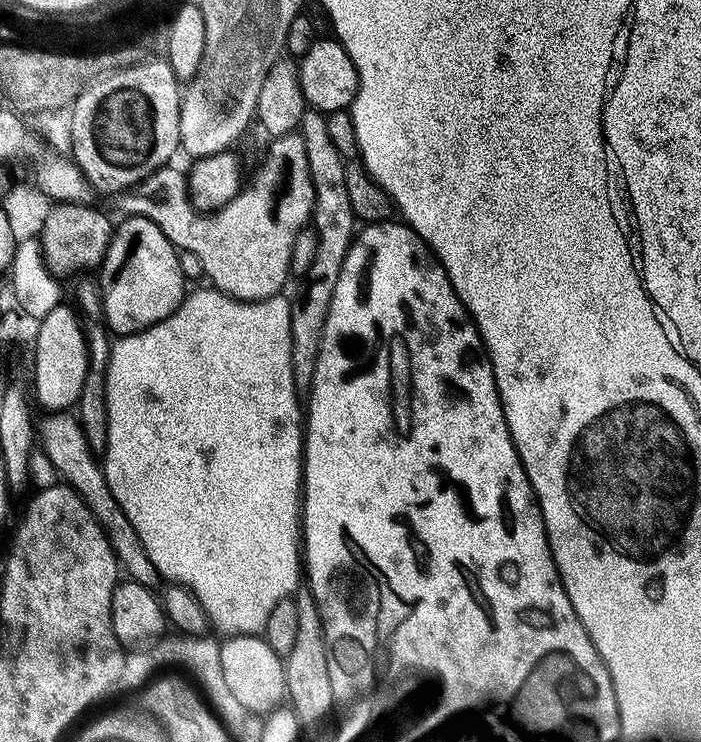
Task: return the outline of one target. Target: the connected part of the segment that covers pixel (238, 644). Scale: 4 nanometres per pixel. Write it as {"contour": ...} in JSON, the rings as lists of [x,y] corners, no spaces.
{"contour":[[[236,635],[220,642],[220,665],[225,683],[239,703],[250,712],[267,715],[286,698],[283,659],[261,635]]]}

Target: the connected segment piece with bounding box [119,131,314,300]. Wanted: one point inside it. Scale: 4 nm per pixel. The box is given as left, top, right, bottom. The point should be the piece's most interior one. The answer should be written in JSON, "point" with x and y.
{"point":[244,247]}

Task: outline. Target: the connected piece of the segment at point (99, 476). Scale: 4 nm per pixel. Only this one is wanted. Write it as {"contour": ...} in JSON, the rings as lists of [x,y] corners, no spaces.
{"contour":[[[67,411],[53,412],[43,418],[45,420],[39,421],[38,424],[39,447],[46,454],[46,458],[50,458],[50,462],[54,462],[57,477],[63,483],[71,486],[84,499],[96,521],[104,528],[110,546],[116,551],[116,563],[122,569],[123,575],[127,579],[138,581],[147,588],[159,589],[162,584],[160,572],[154,566],[154,562],[150,562],[150,558],[142,546],[142,538],[138,538],[134,525],[130,523],[130,518],[126,518],[126,514],[122,514],[122,506],[118,506],[118,498],[114,498],[114,494],[106,482],[97,453],[93,452],[91,446],[86,442],[86,434],[82,430],[79,419]]]}

